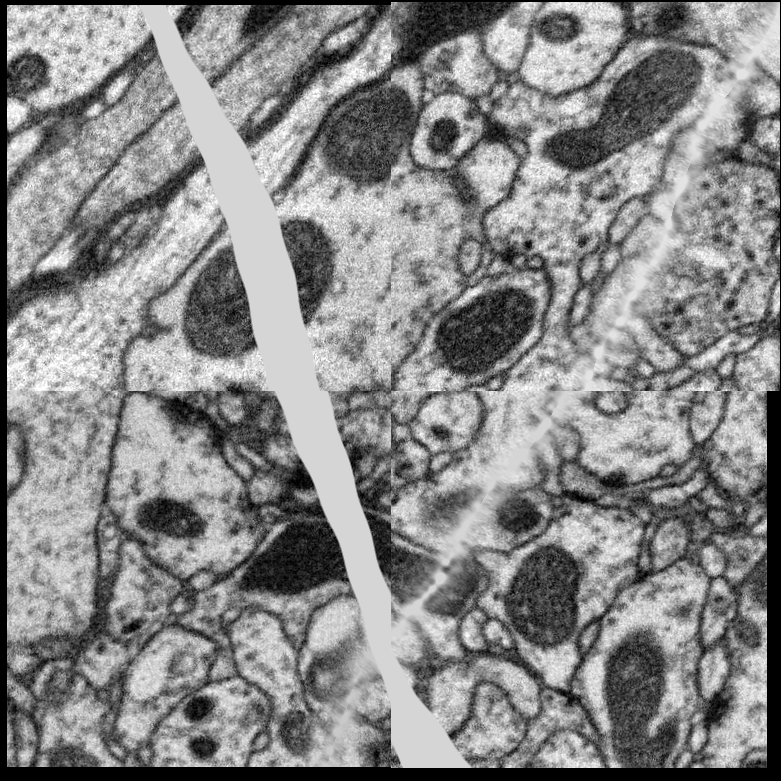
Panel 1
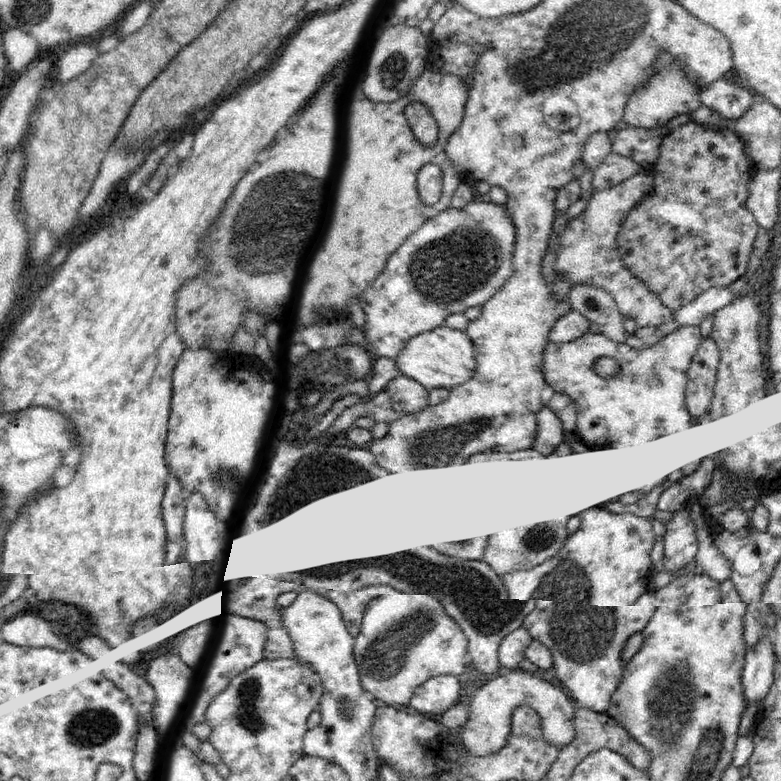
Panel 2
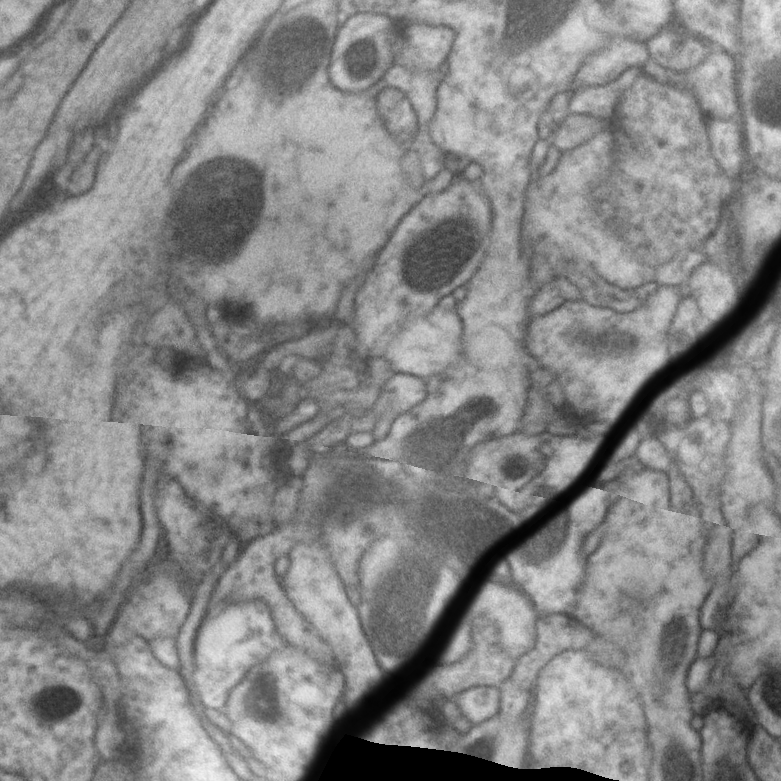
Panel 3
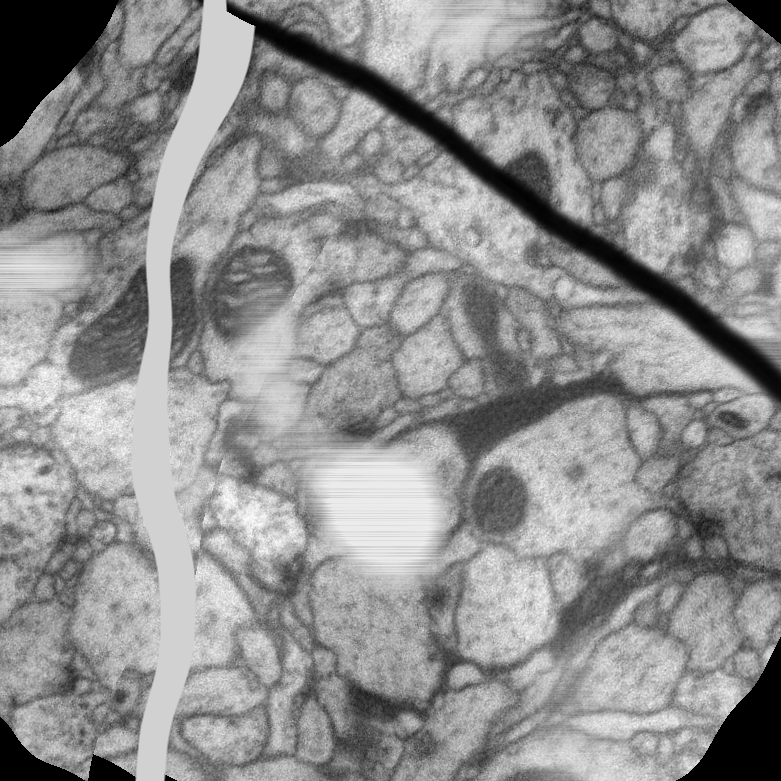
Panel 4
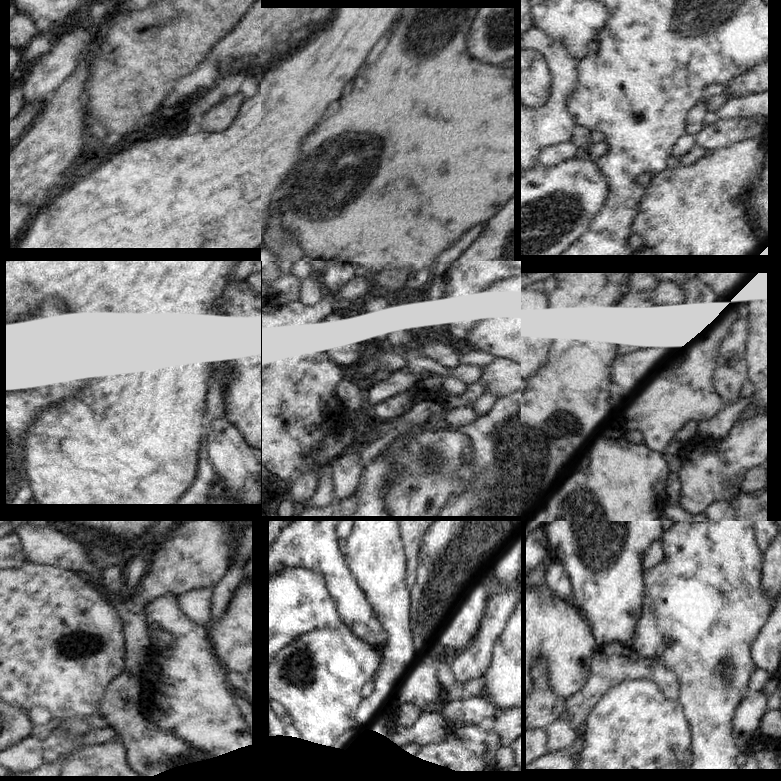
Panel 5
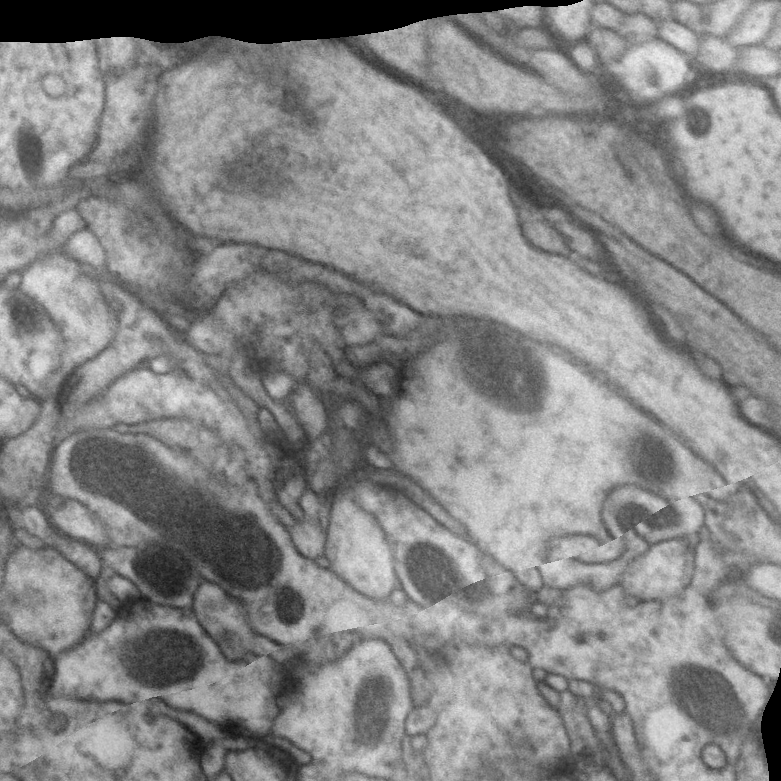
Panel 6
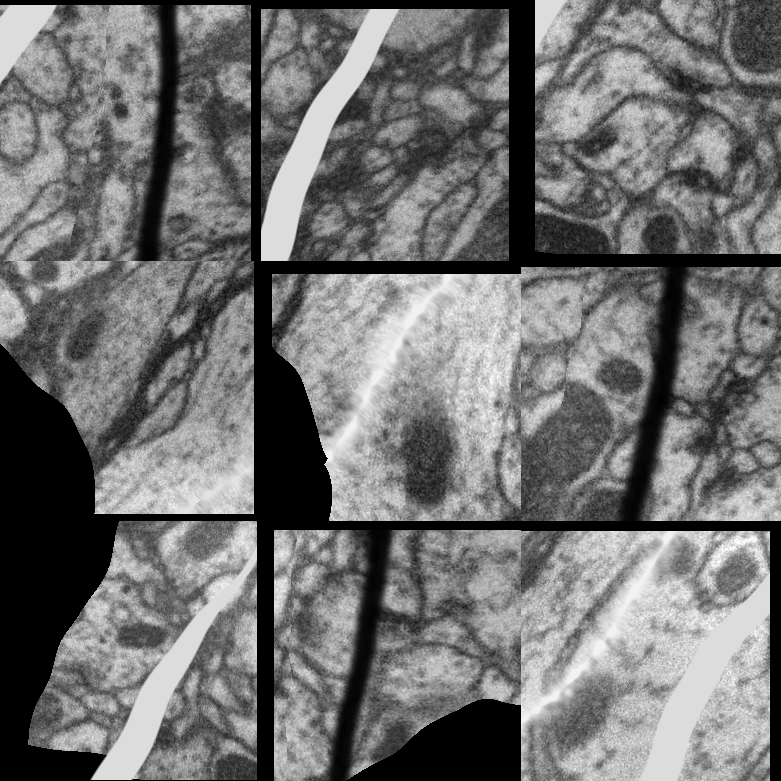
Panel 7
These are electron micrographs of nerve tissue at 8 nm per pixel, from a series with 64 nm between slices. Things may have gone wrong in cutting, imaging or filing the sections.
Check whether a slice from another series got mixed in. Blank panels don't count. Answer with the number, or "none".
4

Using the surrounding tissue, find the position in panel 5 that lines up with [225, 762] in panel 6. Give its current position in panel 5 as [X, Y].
[692, 510]

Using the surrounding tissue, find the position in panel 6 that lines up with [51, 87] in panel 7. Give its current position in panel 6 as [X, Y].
[634, 580]

